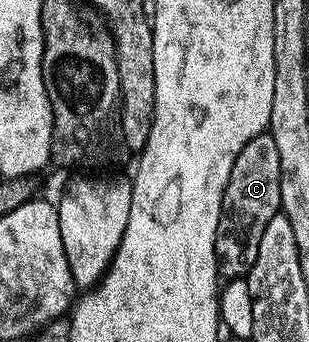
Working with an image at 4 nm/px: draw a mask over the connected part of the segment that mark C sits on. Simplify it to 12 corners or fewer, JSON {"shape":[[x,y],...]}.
{"shape":[[271,134],[243,145],[223,193],[217,273],[243,279],[281,209]]}

